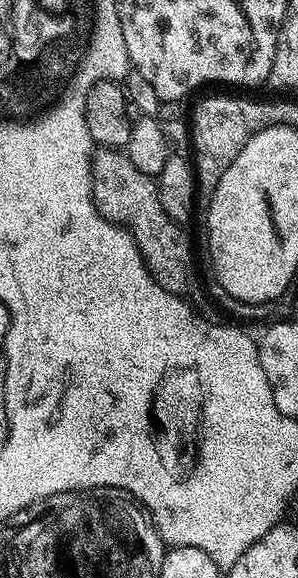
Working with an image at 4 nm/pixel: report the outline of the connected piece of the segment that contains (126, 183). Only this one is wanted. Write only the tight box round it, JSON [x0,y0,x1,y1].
[91,147,191,294]

